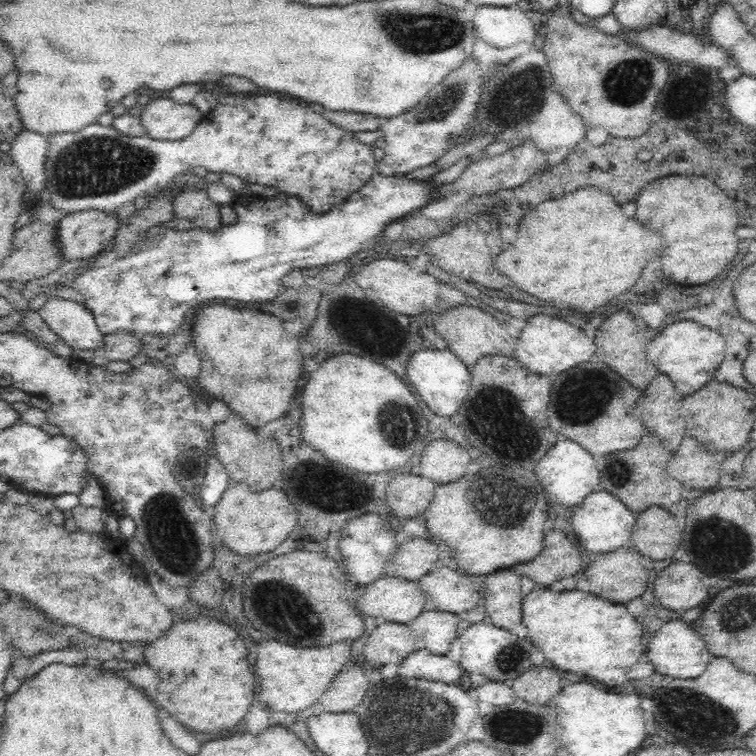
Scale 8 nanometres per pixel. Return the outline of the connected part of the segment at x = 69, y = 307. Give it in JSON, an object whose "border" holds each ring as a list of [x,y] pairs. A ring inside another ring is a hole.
{"border":[[[49,295],[37,312],[50,330],[73,349],[98,349],[105,342],[93,312],[83,303]]]}

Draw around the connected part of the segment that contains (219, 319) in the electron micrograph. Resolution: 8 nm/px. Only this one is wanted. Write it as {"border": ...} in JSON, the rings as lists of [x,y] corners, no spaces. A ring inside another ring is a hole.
{"border":[[[212,304],[204,306],[196,314],[192,334],[194,334],[196,352],[202,360],[202,372],[196,378],[195,384],[198,384],[205,394],[216,400],[222,399],[222,402],[230,406],[233,414],[241,416],[247,425],[256,429],[276,418],[282,418],[288,412],[288,404],[292,400],[292,394],[296,390],[296,380],[302,370],[302,354],[298,348],[298,340],[286,334],[282,317],[278,319],[270,313]]]}

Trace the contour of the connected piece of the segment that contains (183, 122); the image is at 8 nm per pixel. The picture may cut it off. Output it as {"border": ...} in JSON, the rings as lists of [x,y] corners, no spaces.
{"border":[[[169,97],[145,100],[135,112],[152,140],[173,141],[187,137],[204,114],[192,104],[177,104]]]}

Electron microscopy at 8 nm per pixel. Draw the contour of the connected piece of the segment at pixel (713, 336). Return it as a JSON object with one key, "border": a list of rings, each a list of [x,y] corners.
{"border":[[[693,320],[676,321],[674,324],[670,322],[664,330],[660,330],[654,336],[656,338],[651,338],[646,344],[647,357],[658,368],[659,373],[670,377],[675,389],[683,396],[696,392],[698,388],[710,382],[724,358],[724,337],[708,326]]]}

